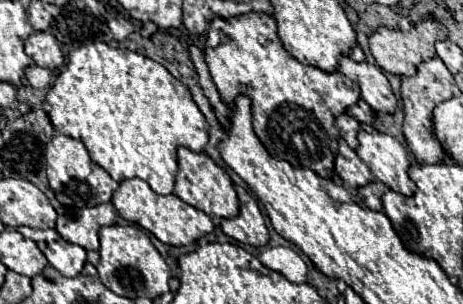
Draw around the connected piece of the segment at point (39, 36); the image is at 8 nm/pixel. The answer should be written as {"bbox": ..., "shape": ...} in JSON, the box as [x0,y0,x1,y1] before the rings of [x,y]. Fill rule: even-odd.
{"bbox":[25,32,63,70],"shape":[[[35,32],[25,40],[25,54],[35,60],[37,66],[47,70],[57,70],[63,66],[63,52],[59,42],[49,32]]]}

